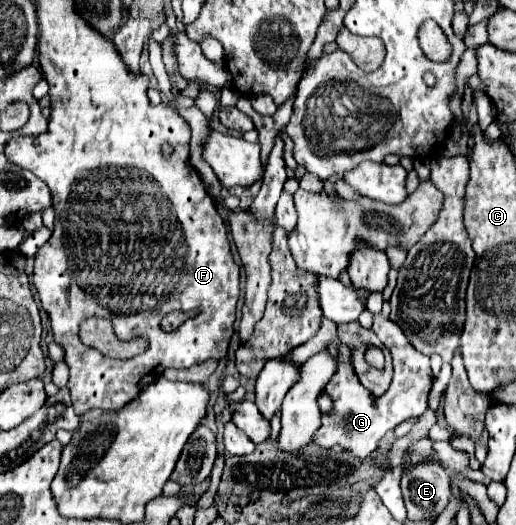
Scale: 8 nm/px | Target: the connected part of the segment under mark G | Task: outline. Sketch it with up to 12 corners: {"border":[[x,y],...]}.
{"border":[[375,315],[393,383],[379,399],[345,393],[343,365],[325,387],[313,443],[365,461],[383,435],[427,409],[429,357],[401,327]]}

